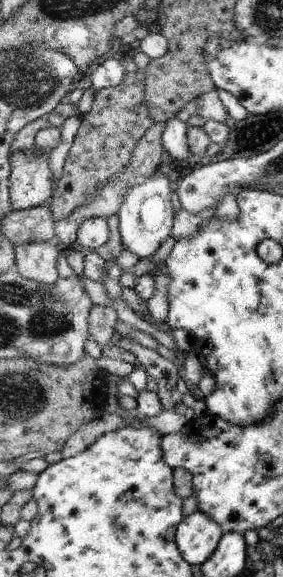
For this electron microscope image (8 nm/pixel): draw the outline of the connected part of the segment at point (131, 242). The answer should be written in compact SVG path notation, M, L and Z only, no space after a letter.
M153 174L145 178L143 183L124 190L123 201L116 212L119 218L119 232L123 250L133 252L139 260L148 259L160 248L161 244L171 236L173 224L173 204L171 203L171 186L169 178L161 174Z

